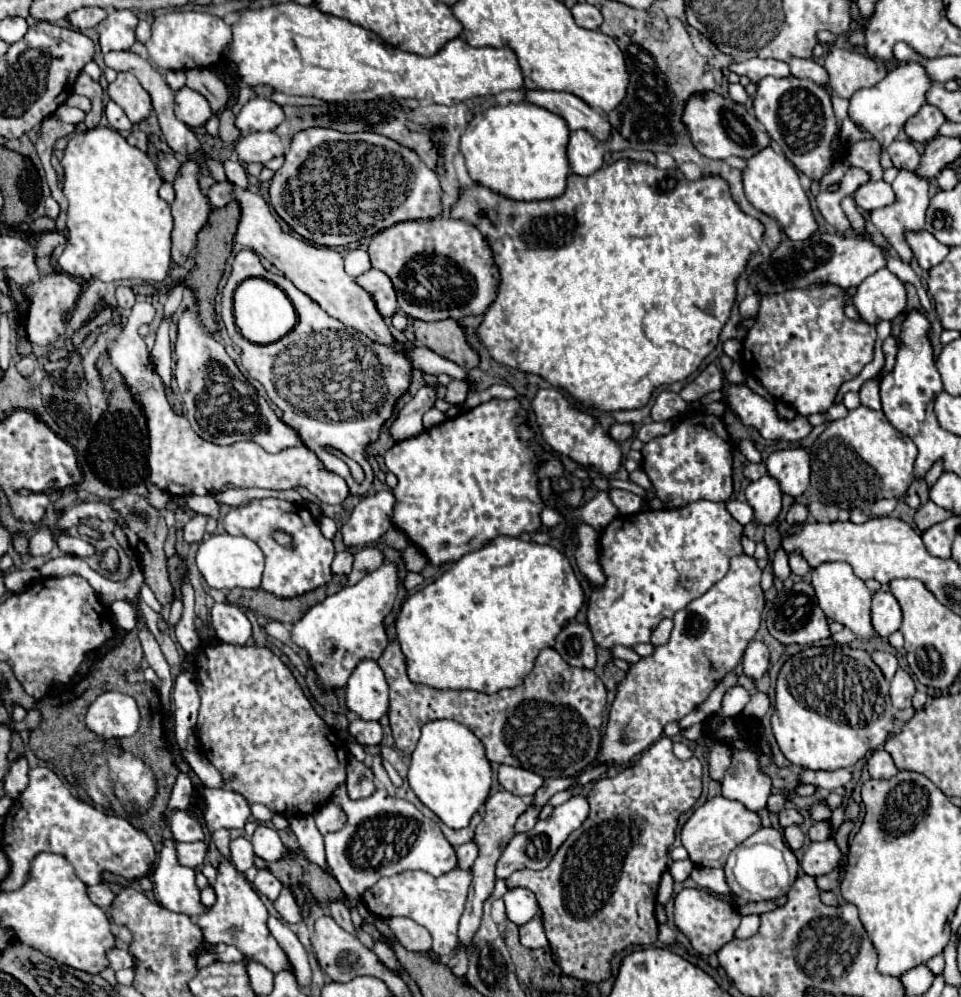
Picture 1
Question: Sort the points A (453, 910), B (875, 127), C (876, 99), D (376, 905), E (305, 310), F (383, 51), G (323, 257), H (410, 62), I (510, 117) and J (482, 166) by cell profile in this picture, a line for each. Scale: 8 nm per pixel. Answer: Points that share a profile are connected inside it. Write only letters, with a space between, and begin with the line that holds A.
A D
B C
E
F H
G
I J

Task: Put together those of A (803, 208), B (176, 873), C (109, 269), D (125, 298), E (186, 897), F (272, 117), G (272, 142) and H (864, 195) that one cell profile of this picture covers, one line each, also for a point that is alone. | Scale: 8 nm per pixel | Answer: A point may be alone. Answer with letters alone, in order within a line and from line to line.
A
B E
C
D
F
G
H

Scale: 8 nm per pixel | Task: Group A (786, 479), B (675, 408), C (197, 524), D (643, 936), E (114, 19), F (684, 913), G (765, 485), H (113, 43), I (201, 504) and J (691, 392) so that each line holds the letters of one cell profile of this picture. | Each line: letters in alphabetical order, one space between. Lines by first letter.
A
B
C
D
E H
F
G
I
J

